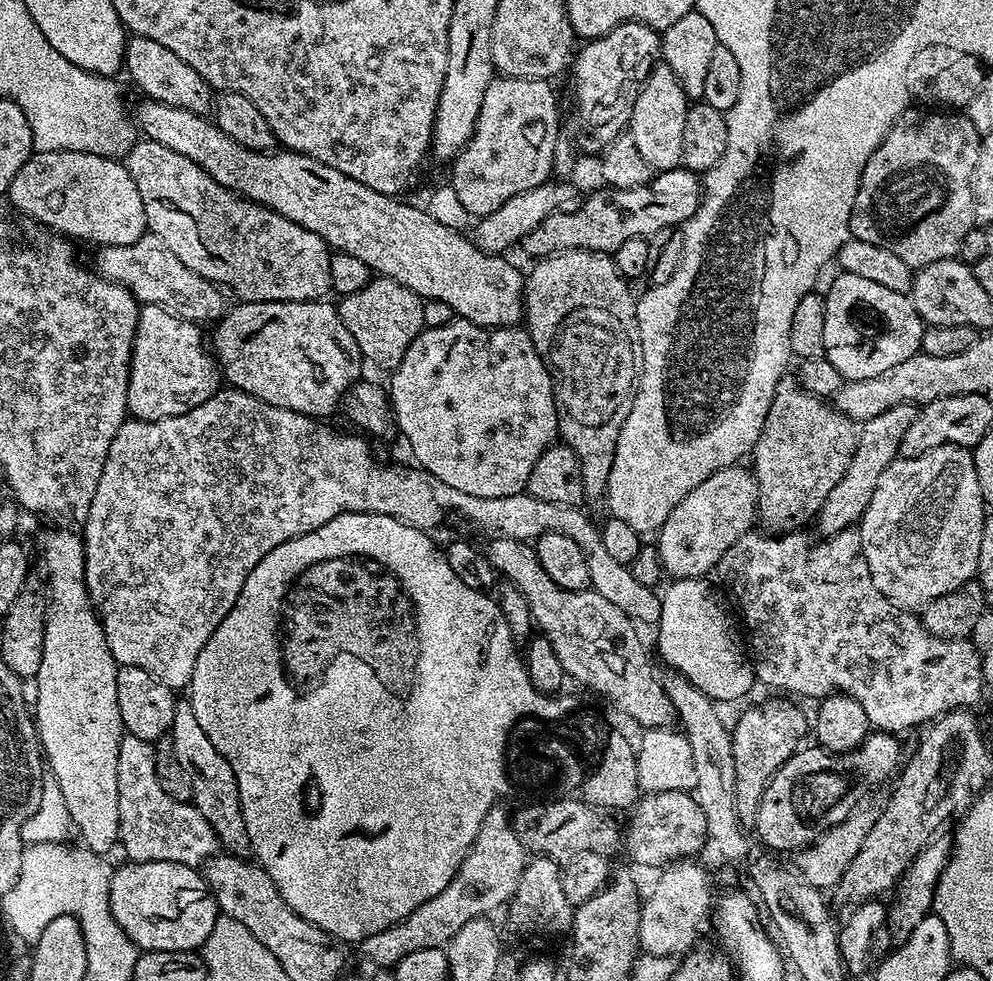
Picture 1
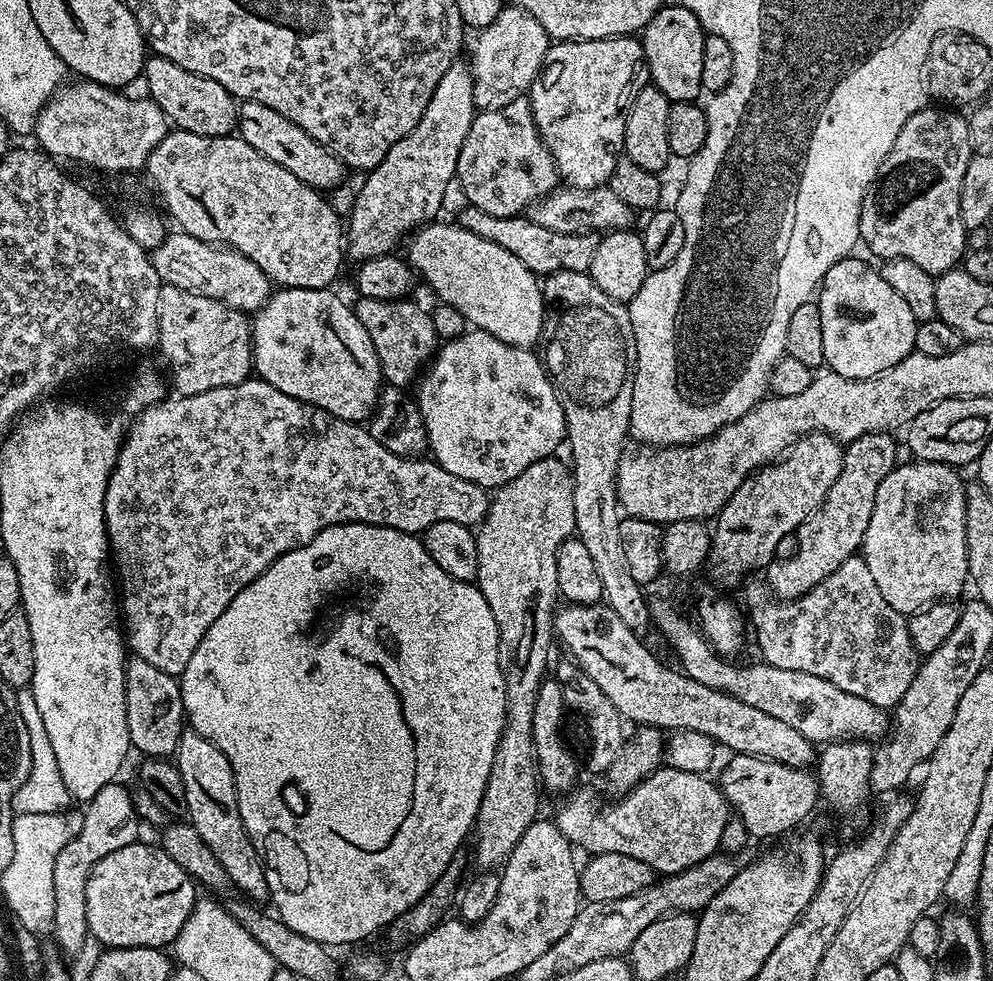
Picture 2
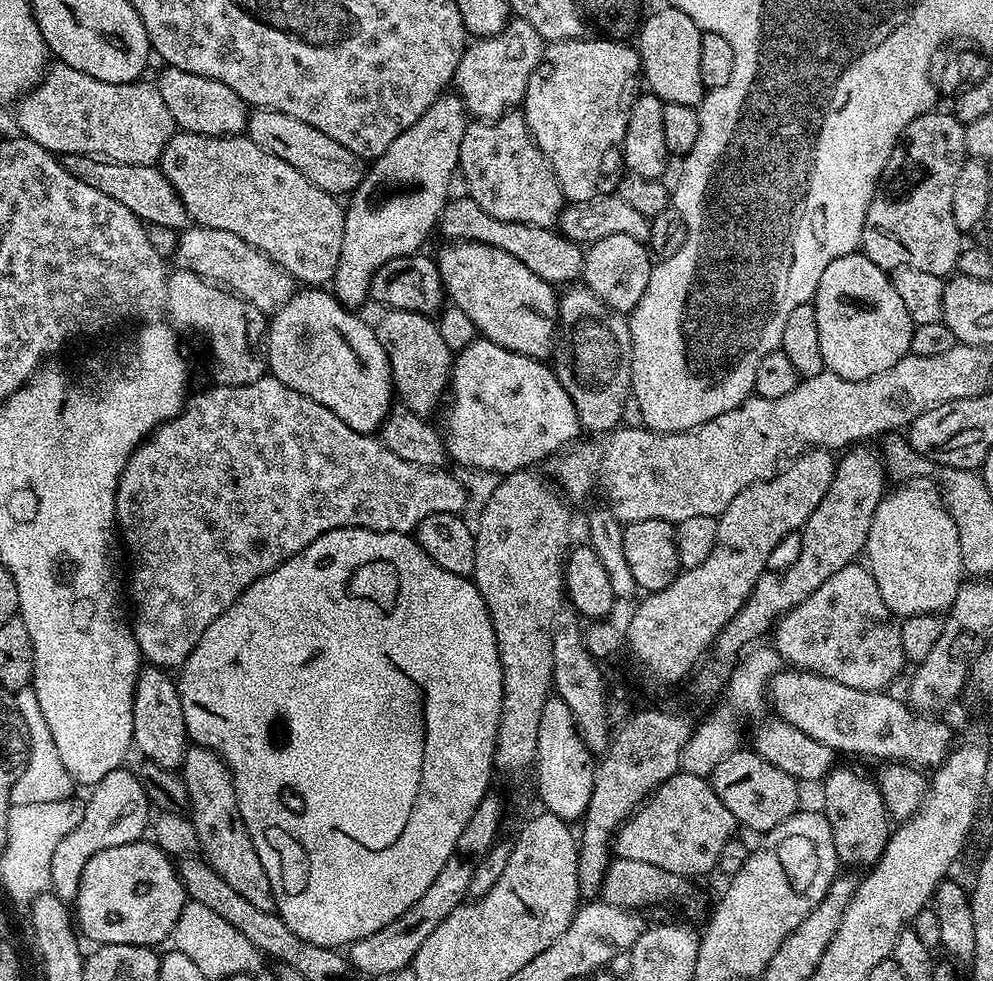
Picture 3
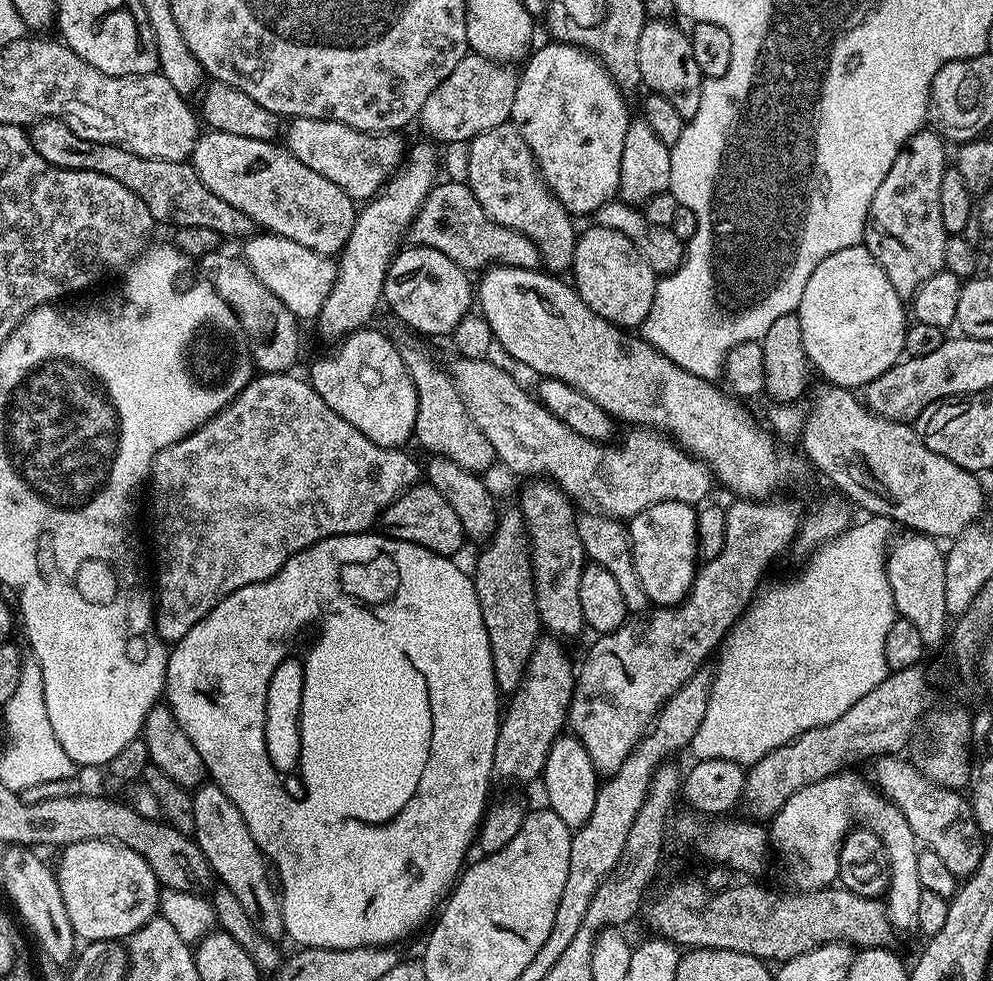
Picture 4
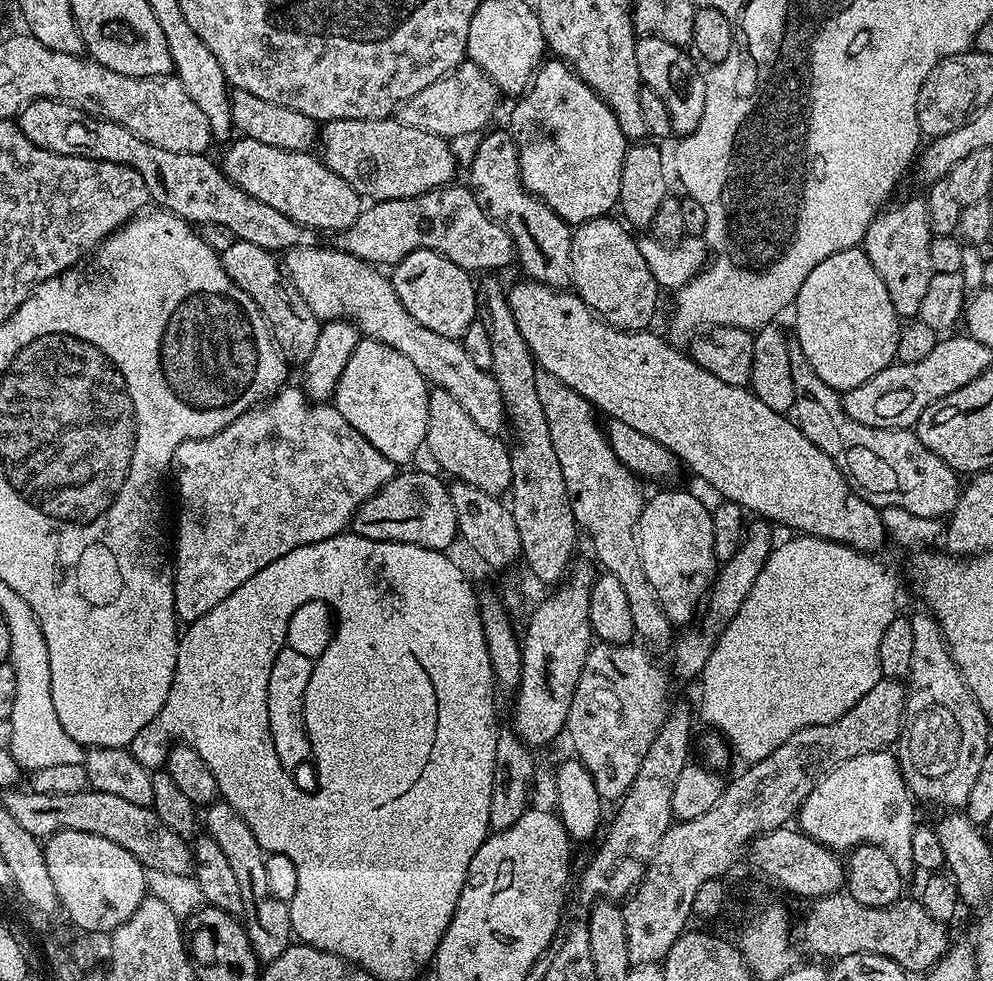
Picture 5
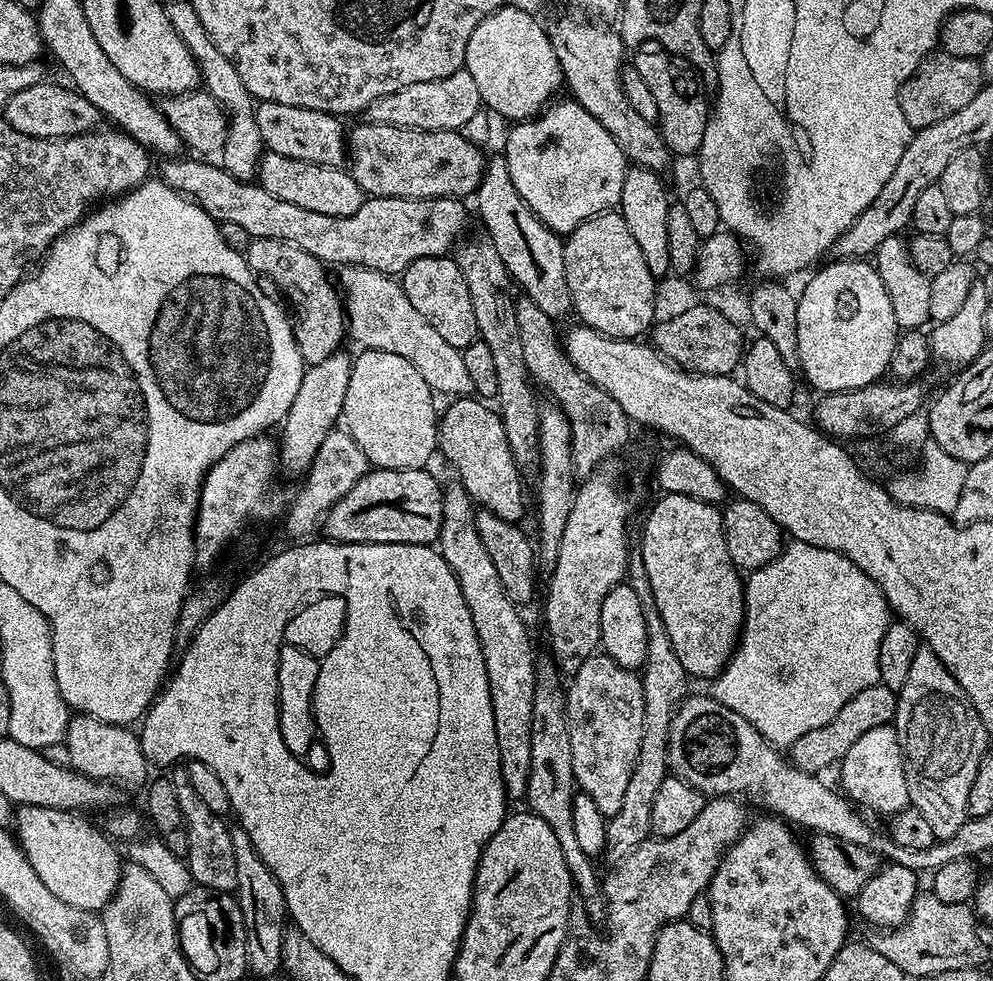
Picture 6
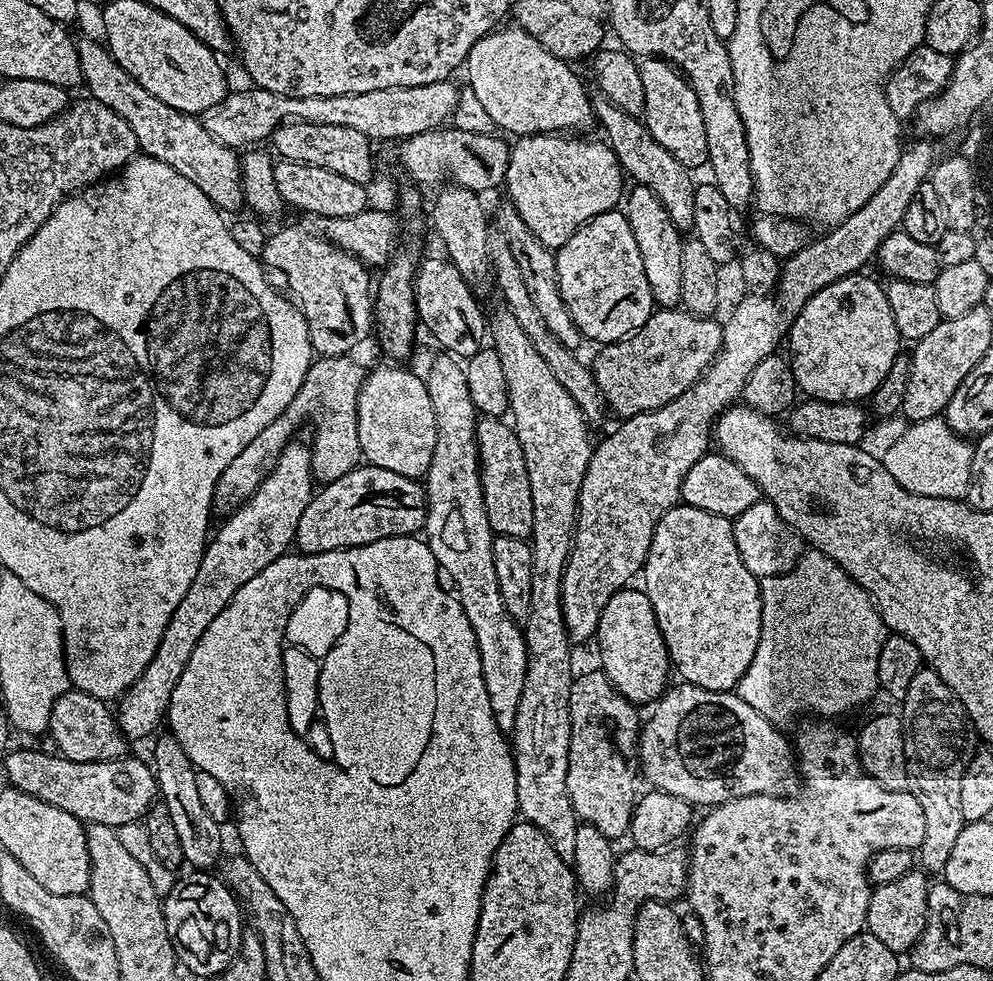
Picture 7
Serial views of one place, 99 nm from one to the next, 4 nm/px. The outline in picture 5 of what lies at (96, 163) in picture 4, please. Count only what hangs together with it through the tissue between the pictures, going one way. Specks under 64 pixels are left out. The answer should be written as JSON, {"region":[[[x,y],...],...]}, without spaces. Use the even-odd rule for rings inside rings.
{"region":[[[64,100],[30,102],[20,111],[18,127],[23,136],[34,142],[34,146],[54,154],[129,164],[142,174],[142,182],[146,182],[151,203],[157,209],[172,212],[193,226],[226,226],[234,230],[236,239],[254,242],[254,246],[262,246],[273,254],[284,254],[294,248],[317,247],[317,233],[313,229],[294,222],[286,214],[274,210],[274,206],[266,206],[266,202],[258,202],[258,198],[250,198],[250,194],[239,188],[217,161],[215,164],[207,160],[207,155],[162,150],[162,146],[138,138],[138,134],[126,130],[126,126],[89,114]]]}

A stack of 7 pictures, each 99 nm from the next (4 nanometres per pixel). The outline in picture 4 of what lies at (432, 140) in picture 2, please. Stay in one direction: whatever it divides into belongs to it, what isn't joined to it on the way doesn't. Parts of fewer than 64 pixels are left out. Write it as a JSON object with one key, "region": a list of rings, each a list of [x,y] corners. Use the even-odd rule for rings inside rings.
{"region":[[[416,144],[413,148],[411,145],[407,149],[406,159],[388,177],[383,189],[377,192],[371,200],[367,201],[357,211],[354,230],[350,230],[350,238],[346,242],[344,249],[338,254],[336,280],[333,282],[333,288],[325,298],[325,304],[322,306],[318,317],[318,322],[322,324],[326,333],[336,336],[335,338],[342,338],[350,332],[356,332],[371,321],[368,319],[375,314],[376,307],[381,307],[388,267],[392,265],[393,258],[396,257],[397,252],[405,243],[404,231],[411,224],[413,227],[414,221],[420,215],[420,208],[423,207],[424,200],[427,199],[438,183],[436,168],[438,172],[438,150],[436,154],[434,145]]]}

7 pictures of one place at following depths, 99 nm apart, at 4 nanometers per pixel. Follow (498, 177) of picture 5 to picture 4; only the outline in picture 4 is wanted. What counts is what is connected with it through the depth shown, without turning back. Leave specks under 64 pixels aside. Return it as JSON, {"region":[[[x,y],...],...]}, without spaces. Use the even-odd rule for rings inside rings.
{"region":[[[515,124],[494,126],[494,130],[486,130],[472,139],[467,186],[491,220],[526,234],[540,247],[541,255],[553,273],[564,274],[571,269],[578,228],[572,225],[573,217],[548,187],[530,146],[526,146],[526,138],[522,138]]]}

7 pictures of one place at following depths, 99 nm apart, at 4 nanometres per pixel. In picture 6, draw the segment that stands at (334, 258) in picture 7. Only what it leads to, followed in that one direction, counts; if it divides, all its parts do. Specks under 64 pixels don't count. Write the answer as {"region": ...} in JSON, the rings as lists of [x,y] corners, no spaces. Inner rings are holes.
{"region":[[[253,238],[246,253],[246,259],[250,266],[254,266],[261,277],[269,276],[278,287],[284,291],[286,299],[292,303],[292,308],[296,311],[294,315],[294,331],[296,334],[296,345],[302,354],[305,365],[317,364],[323,359],[334,354],[346,340],[345,302],[337,285],[328,277],[329,269],[314,254],[306,254],[304,248],[297,244],[291,244],[278,238]]]}

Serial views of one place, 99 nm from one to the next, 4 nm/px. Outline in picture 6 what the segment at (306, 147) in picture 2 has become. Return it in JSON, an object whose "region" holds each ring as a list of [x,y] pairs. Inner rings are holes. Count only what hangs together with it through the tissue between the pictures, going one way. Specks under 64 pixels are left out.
{"region":[[[361,122],[346,136],[346,156],[358,186],[369,197],[397,196],[429,200],[435,196],[471,197],[484,177],[486,156],[459,131],[431,132],[425,128],[399,128]]]}

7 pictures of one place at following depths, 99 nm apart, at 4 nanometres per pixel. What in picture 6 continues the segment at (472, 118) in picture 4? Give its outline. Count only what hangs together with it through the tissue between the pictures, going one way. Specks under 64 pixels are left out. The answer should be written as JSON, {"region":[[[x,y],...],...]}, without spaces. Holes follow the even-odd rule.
{"region":[[[465,68],[434,82],[414,82],[414,86],[406,86],[384,97],[390,102],[390,118],[385,125],[399,128],[425,128],[431,132],[461,130],[482,110],[478,86]]]}

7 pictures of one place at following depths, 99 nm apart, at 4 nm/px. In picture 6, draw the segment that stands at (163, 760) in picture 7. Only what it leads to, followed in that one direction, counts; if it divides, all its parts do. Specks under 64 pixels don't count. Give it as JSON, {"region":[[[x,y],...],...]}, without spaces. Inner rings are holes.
{"region":[[[180,770],[170,776],[178,796],[178,810],[182,810],[182,818],[186,822],[186,850],[188,869],[193,881],[199,887],[211,888],[213,892],[231,893],[238,882],[238,870],[234,866],[234,842],[225,817],[216,816],[214,810],[199,800],[194,786],[190,786],[187,771]]]}

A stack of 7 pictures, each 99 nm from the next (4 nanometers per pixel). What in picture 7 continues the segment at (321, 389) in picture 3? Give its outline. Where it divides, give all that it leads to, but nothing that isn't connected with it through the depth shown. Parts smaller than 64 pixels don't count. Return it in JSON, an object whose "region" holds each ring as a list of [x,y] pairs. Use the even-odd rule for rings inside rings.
{"region":[[[384,362],[381,368],[369,371],[364,377],[358,400],[358,436],[360,455],[367,463],[382,466],[382,470],[394,470],[394,474],[402,474],[411,480],[427,477],[430,458],[434,458],[436,419],[434,406],[430,406],[425,377],[415,376],[414,373],[407,372],[404,366],[392,362]]]}

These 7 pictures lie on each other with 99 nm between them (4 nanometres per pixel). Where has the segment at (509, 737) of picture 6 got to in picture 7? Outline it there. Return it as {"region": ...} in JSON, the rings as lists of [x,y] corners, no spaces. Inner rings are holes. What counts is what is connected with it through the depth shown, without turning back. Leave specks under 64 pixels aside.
{"region":[[[451,354],[440,357],[426,371],[426,383],[430,394],[430,406],[434,406],[436,419],[436,441],[434,458],[426,477],[428,517],[424,519],[423,531],[428,532],[426,543],[434,554],[439,571],[452,579],[455,599],[460,601],[460,611],[468,620],[468,630],[476,639],[476,655],[482,658],[482,682],[484,696],[490,698],[492,720],[498,722],[501,733],[511,733],[514,720],[518,718],[518,702],[522,702],[522,686],[526,686],[526,642],[524,629],[502,606],[502,590],[498,590],[498,574],[494,574],[492,553],[493,531],[486,518],[486,502],[482,498],[480,481],[480,447],[476,444],[476,421],[478,413],[474,402],[470,402],[470,386],[466,386],[464,364]]]}

